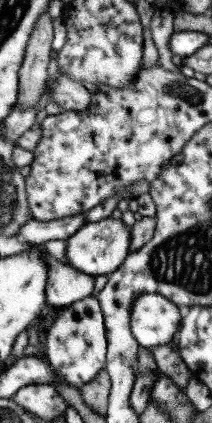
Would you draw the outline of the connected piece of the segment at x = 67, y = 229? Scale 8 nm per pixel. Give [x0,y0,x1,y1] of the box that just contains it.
[17,213,86,244]

